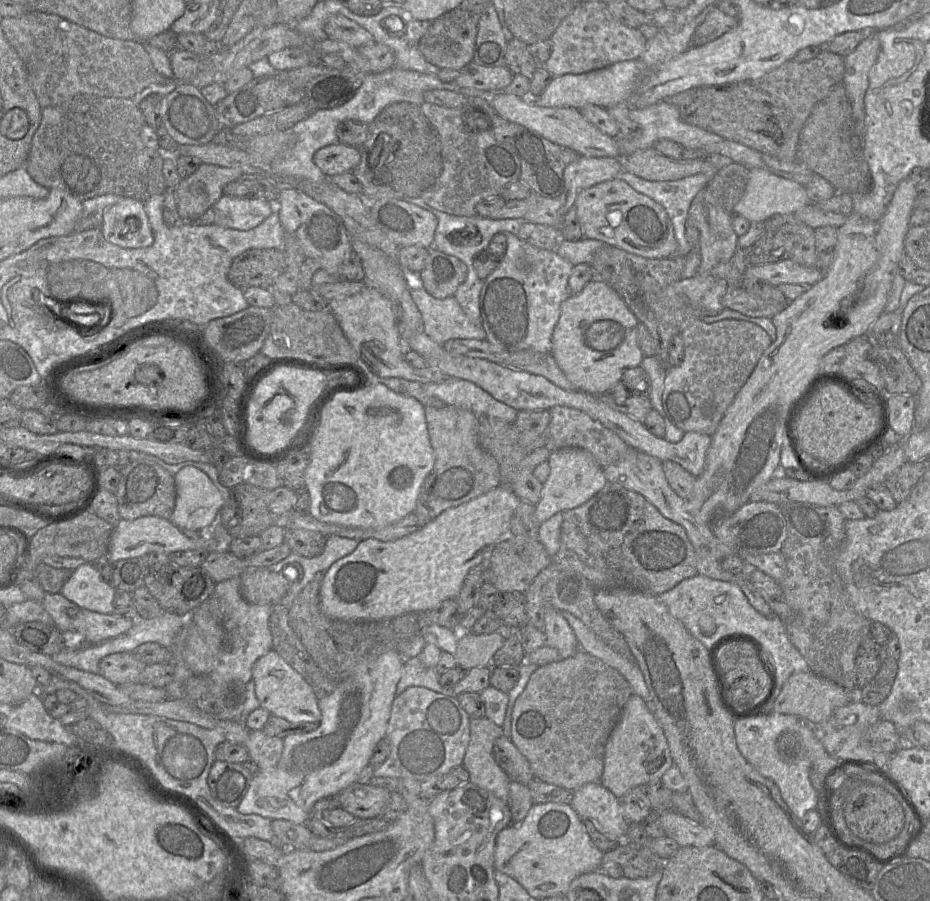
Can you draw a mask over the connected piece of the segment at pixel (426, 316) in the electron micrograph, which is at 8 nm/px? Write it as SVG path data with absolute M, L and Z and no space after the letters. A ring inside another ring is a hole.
M409 277L410 293L423 320L423 331L437 344L451 339L486 340L483 326L474 325L455 296L437 299L430 295L420 280Z

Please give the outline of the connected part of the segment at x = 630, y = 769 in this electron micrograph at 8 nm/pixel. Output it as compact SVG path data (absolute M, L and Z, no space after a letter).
M633 694L625 703L607 739L600 783L620 799L634 787L661 782L663 774L673 765L662 727L645 701Z

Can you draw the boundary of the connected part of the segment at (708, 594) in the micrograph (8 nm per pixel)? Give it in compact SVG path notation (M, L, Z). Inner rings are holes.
M697 574L681 581L657 598L689 633L708 649L708 652L729 636L743 635L754 638L772 660L776 678L775 693L780 693L782 686L792 674L809 670L806 660L789 639L780 617L774 614L765 616L755 610L736 583ZM704 615L709 615L716 621L716 630L712 635L705 635L700 630L699 620Z

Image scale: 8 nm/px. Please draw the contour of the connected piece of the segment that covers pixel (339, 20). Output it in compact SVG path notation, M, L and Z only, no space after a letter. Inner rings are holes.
M342 14L331 15L326 20L324 30L328 38L344 42L354 50L374 42L366 29Z

